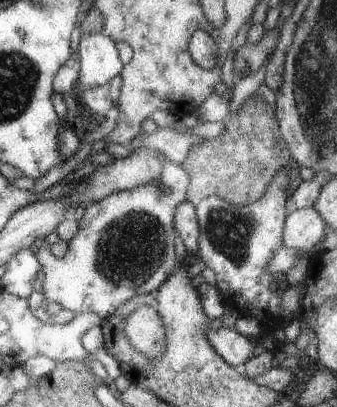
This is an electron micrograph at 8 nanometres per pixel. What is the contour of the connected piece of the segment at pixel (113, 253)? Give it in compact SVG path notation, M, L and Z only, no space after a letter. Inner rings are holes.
M162 160L162 162L160 162L160 176L158 182L150 181L145 185L134 187L133 189L113 192L102 200L88 204L88 206L84 208L85 211L82 218L80 218L80 221L77 222L76 234L74 234L74 236L69 240L68 249L61 258L54 257L54 255L50 253L49 246L47 244L42 244L42 248L35 253L35 260L39 262L39 269L40 272L42 272L42 284L40 284L40 289L38 292L42 293L44 304L54 302L54 304L60 304L62 308L74 311L76 314L96 313L102 319L102 322L104 322L109 314L112 314L118 306L120 306L125 300L128 300L131 296L143 295L149 293L150 291L156 290L158 286L166 280L166 277L178 268L179 261L178 257L174 253L174 244L172 243L174 236L176 236L172 219L178 204L185 200L185 192L188 183L189 176L182 170L179 164L172 164L171 162ZM159 183L162 183L170 188L170 194L164 194L159 186Z

